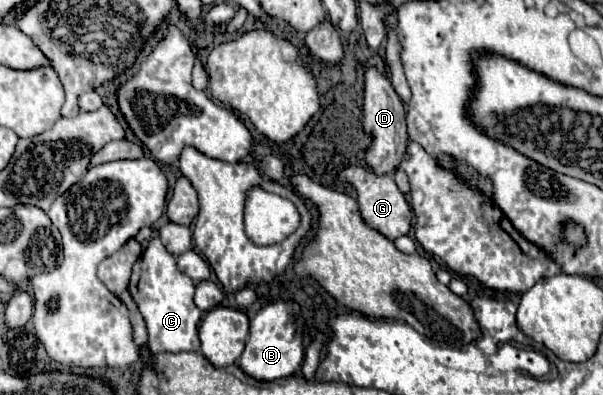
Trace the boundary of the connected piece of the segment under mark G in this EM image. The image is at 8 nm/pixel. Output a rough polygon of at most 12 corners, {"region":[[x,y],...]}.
{"region":[[366,166],[340,174],[362,220],[388,240],[406,236],[410,204],[390,176]]}

